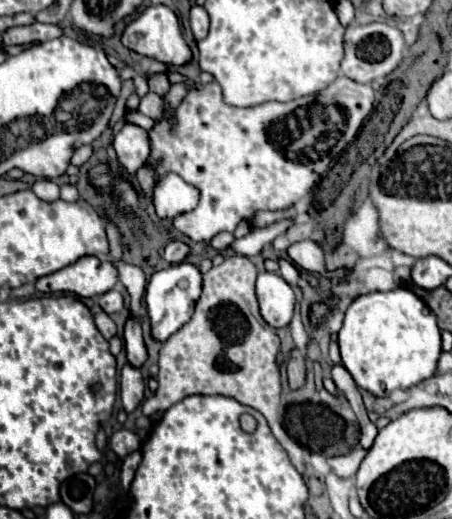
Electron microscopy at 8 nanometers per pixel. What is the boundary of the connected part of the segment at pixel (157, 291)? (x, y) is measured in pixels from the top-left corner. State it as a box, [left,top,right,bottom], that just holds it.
[146,263,202,343]

